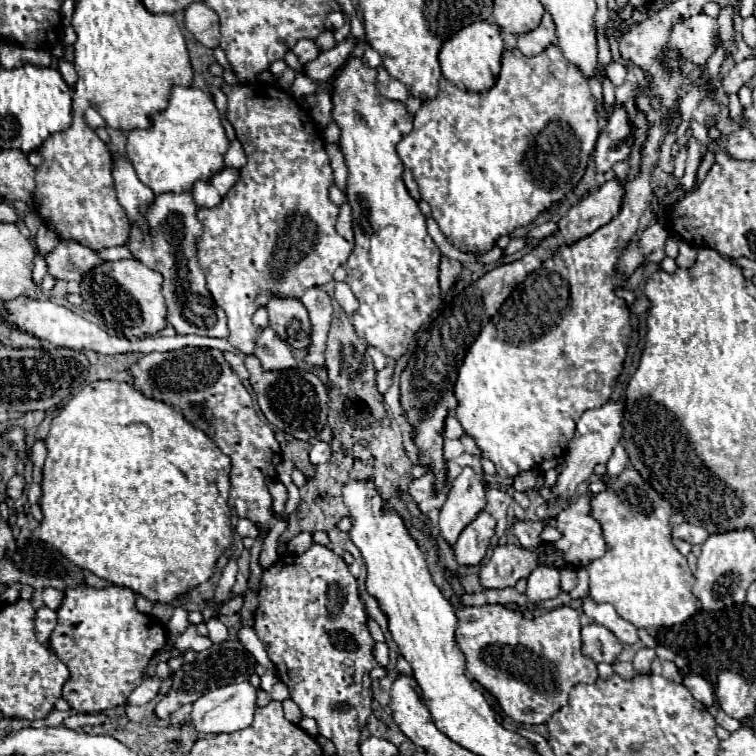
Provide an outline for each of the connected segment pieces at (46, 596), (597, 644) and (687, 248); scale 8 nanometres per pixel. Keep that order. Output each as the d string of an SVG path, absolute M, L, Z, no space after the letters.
M44 588L42 600L44 600L44 604L46 604L48 608L56 610L56 608L60 606L60 602L62 602L62 592L56 590L56 588Z
M588 624L582 628L582 654L596 664L614 664L622 652L622 642L602 624Z
M678 244L678 246L680 246L680 254L676 258L678 268L692 268L698 250L694 246L690 246L690 244Z

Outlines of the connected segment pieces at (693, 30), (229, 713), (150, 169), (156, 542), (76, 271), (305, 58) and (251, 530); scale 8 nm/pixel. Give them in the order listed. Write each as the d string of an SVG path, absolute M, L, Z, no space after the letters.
M700 12L698 16L676 20L674 28L670 28L666 44L688 62L704 66L714 50L716 34L718 34L716 18L710 18Z
M242 682L242 684L228 684L222 688L216 688L204 696L200 696L194 704L192 704L192 712L190 712L190 722L194 724L194 728L198 732L206 732L206 734L222 734L222 732L236 732L242 730L246 726L252 724L252 716L256 710L256 688L250 682Z
M174 86L168 108L154 116L152 128L132 130L126 140L126 152L138 178L150 186L154 194L182 194L190 192L198 180L208 182L224 168L226 150L228 138L214 100L192 86Z
M98 380L88 386L84 386L76 396L66 402L66 406L60 410L60 414L52 420L52 428L46 436L46 462L42 468L42 498L40 498L40 508L42 508L42 522L38 530L34 530L34 536L40 540L48 542L54 546L66 560L76 564L78 568L90 570L98 578L118 584L118 586L128 586L136 594L144 596L150 602L162 602L170 604L180 592L192 590L194 586L206 582L216 566L218 556L230 548L232 544L232 528L230 528L230 506L228 506L228 492L230 492L230 458L222 454L222 450L198 428L194 428L186 418L176 412L170 404L152 400L142 396L138 390L134 390L128 382L116 382L116 380Z
M62 240L56 250L50 254L44 254L48 262L48 272L58 280L76 280L80 282L86 272L94 270L104 260L98 256L98 252L90 250L84 244L78 244L74 240Z
M298 40L298 44L292 48L292 52L298 56L300 62L310 62L310 60L316 60L320 50L316 46L314 40Z
M242 518L242 520L238 522L238 526L236 526L236 532L238 532L240 536L250 536L250 538L258 538L258 536L262 534L262 528L260 528L258 524L254 524L252 520L246 520L246 518Z

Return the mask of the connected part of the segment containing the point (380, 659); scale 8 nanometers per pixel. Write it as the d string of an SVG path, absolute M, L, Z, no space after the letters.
M377 642L374 646L374 656L379 666L386 667L389 663L389 650L387 645Z

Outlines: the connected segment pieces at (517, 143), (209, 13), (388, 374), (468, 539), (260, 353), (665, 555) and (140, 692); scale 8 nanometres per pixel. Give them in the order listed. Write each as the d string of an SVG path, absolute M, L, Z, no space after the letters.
M550 46L546 48L542 54L534 56L534 58L526 58L522 52L514 50L506 50L502 54L502 72L496 80L496 84L482 94L472 94L472 92L464 92L460 88L456 88L452 82L448 82L446 78L440 80L440 92L434 100L422 102L420 110L414 116L414 128L408 136L402 138L402 142L398 144L398 156L402 156L402 162L406 168L412 170L414 180L420 188L422 198L430 204L432 208L432 218L438 222L440 230L444 232L446 240L456 246L462 252L470 252L470 254L484 254L488 250L492 250L496 246L496 240L504 234L510 234L512 230L520 228L520 226L528 226L532 224L542 212L550 210L554 204L558 204L562 198L566 198L566 194L570 194L576 184L582 180L590 154L594 152L596 140L598 140L598 118L596 118L596 100L590 92L588 80L580 74L580 70L576 70L560 52L558 46Z
M194 2L184 10L184 24L200 44L208 48L218 46L220 42L218 14L204 2Z
M390 362L384 370L376 372L376 386L378 386L378 392L386 392L392 384L392 372L394 372L394 362Z
M480 512L474 522L470 522L454 544L456 562L460 566L476 566L486 556L490 538L494 536L494 518L488 512Z
M270 326L260 332L254 356L266 370L288 370L296 366L296 358L290 346Z
M626 468L618 478L614 478L614 482L606 478L606 484L608 488L596 494L592 500L592 516L600 520L604 530L606 554L588 566L590 598L596 604L612 604L624 620L638 628L668 628L686 622L698 610L698 600L692 594L694 576L688 568L688 562L672 544L672 528L668 522L674 514L672 506L664 502L664 498L654 492L654 488L644 482L634 468Z
M144 678L142 684L138 688L134 688L134 692L130 692L128 696L128 704L132 706L142 706L148 704L156 698L156 692L160 688L160 682L156 678Z

